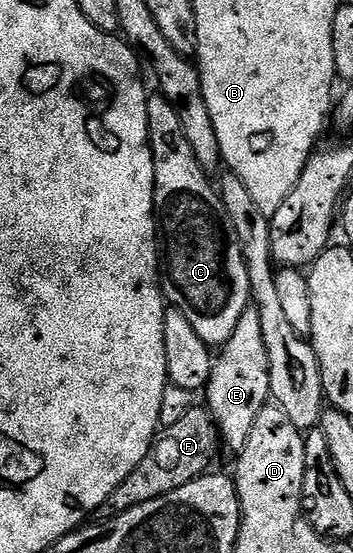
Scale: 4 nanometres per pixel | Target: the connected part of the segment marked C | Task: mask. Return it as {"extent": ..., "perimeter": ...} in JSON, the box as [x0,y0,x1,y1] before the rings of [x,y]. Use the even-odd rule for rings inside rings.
{"extent":[147,95,251,347],"perimeter":[[[160,95],[150,96],[147,103],[147,127],[149,146],[155,163],[153,211],[157,219],[159,238],[161,291],[172,308],[187,315],[187,323],[195,327],[195,335],[199,335],[199,339],[203,339],[210,347],[223,346],[227,339],[231,339],[235,323],[239,323],[239,315],[243,315],[243,311],[251,305],[247,263],[241,254],[241,245],[233,235],[221,195],[217,192],[214,182],[205,178],[208,177],[206,170],[199,167],[195,151],[191,151],[191,143],[187,143],[187,135],[183,135],[179,115],[168,99]]]}

